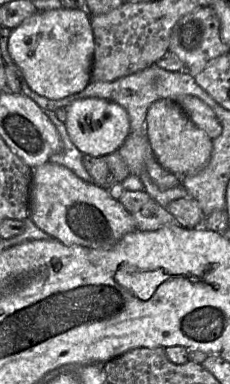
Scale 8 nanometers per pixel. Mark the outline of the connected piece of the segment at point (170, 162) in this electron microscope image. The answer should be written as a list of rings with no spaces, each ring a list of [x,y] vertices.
[[[155,101],[147,111],[145,126],[151,150],[157,162],[166,171],[182,178],[200,172],[208,164],[212,139],[188,118],[175,101]]]

